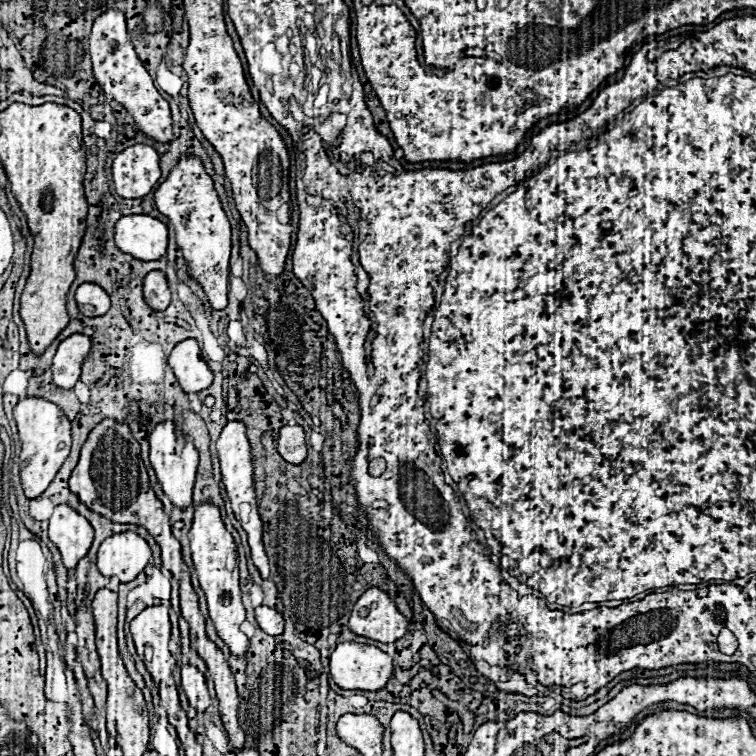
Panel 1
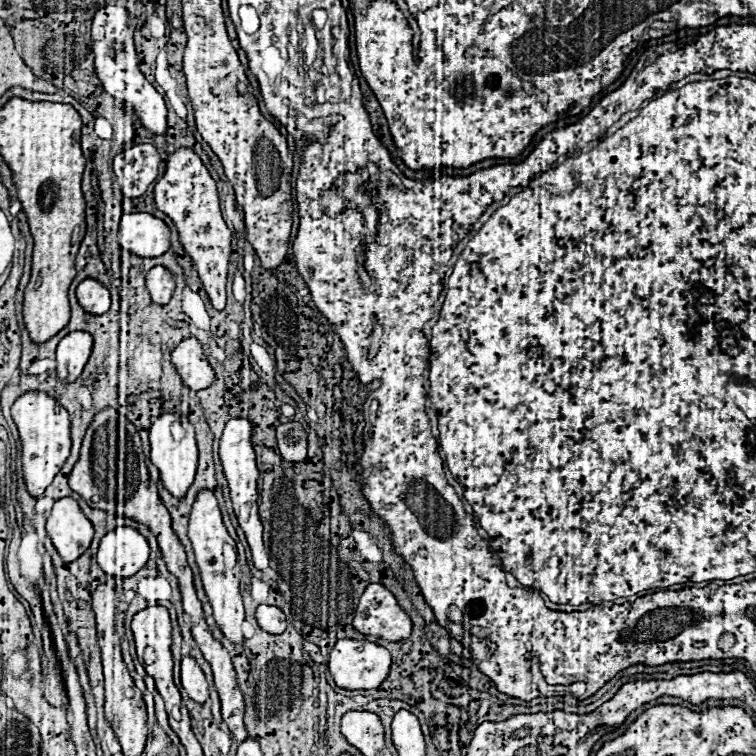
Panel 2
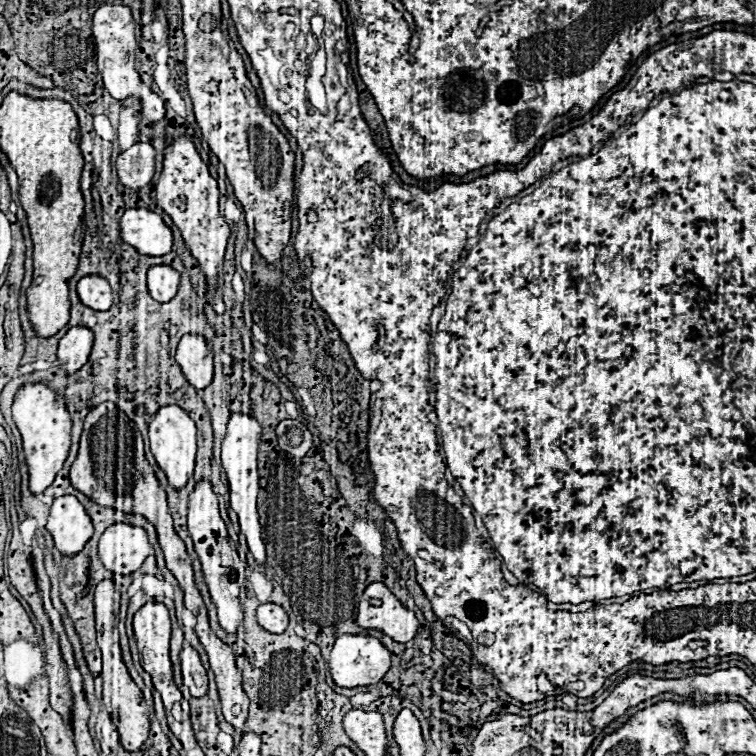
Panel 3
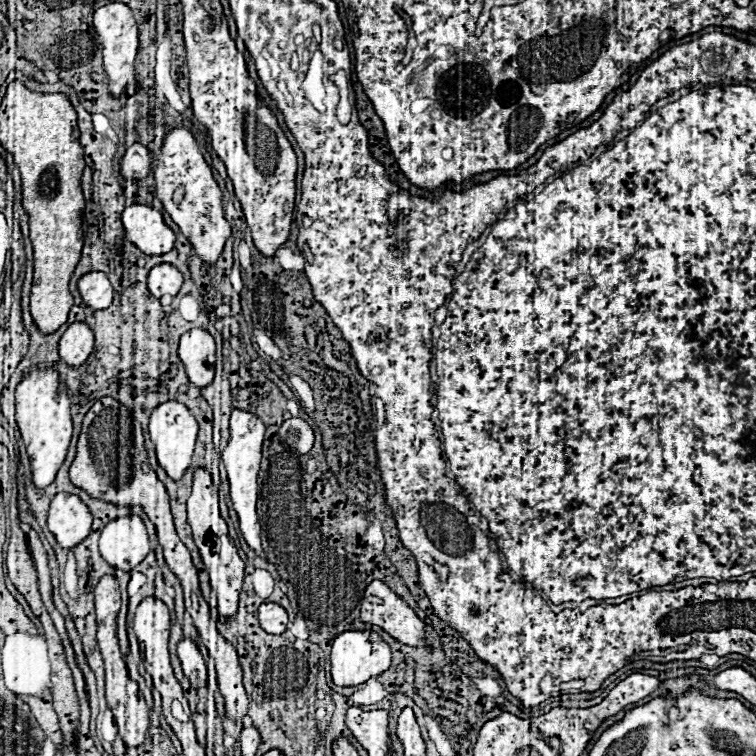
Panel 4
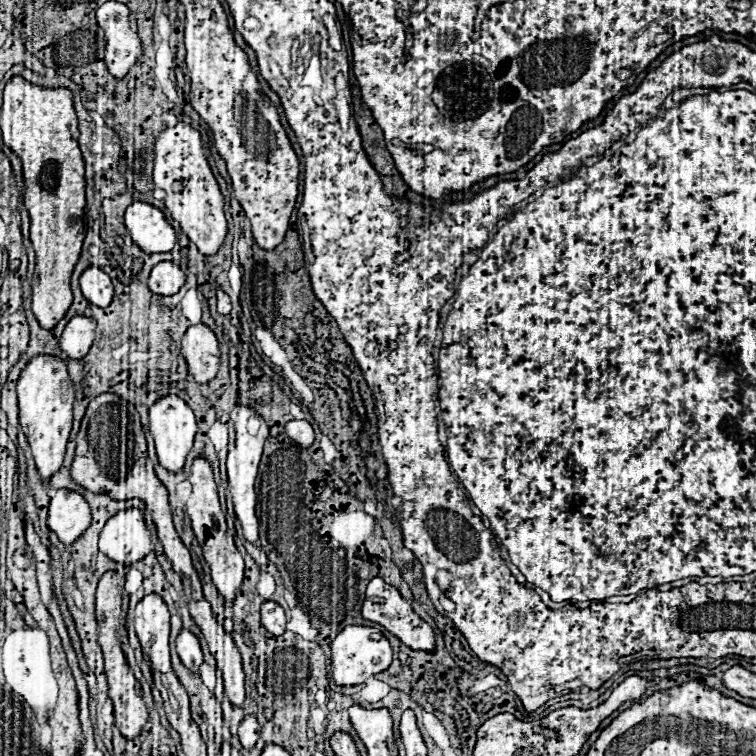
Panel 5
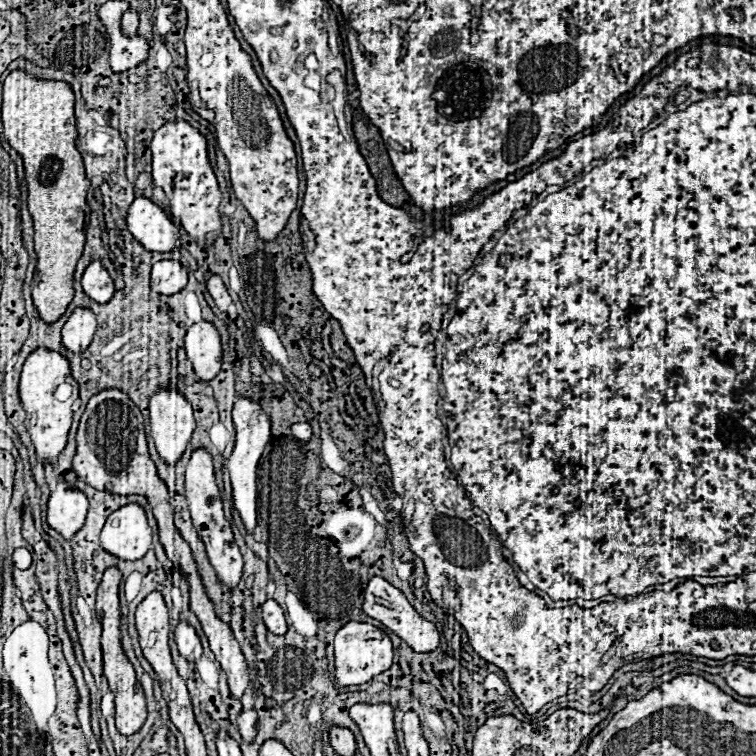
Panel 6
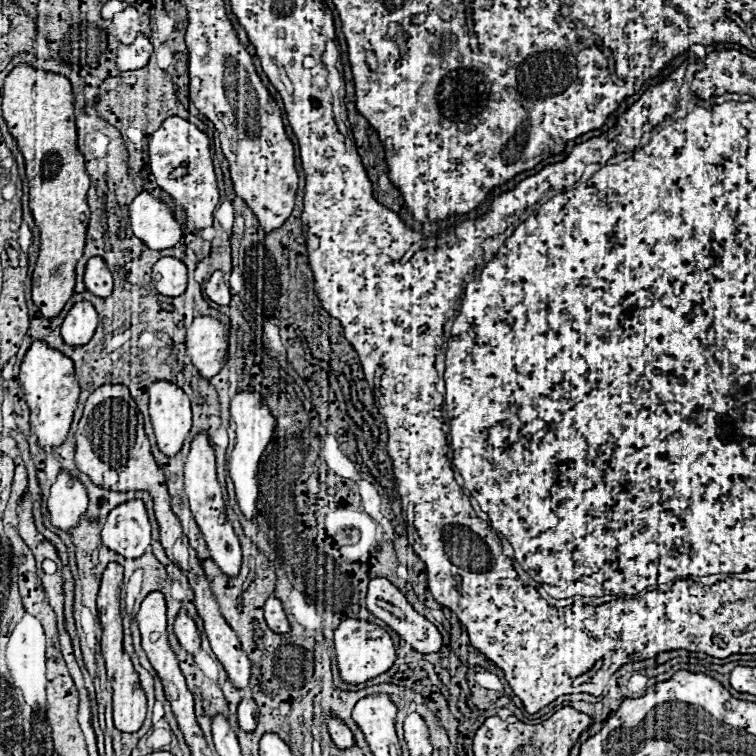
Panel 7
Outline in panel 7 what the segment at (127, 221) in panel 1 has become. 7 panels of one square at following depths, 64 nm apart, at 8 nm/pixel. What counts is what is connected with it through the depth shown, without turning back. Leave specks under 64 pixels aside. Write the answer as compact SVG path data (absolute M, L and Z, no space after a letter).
M140 192L130 204L130 226L152 250L172 248L182 238L182 226L172 210L150 192Z

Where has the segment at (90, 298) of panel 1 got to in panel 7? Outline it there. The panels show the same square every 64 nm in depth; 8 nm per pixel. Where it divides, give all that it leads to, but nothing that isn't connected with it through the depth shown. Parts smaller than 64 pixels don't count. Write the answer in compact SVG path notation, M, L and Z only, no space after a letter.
M94 256L88 260L84 284L98 298L106 298L112 294L112 274L110 274L110 270L102 258Z

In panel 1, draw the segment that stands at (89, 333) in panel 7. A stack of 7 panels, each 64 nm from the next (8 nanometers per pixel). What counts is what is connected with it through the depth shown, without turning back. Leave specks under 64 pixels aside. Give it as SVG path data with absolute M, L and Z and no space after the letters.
M72 334L60 342L54 356L54 366L52 366L56 386L68 390L78 382L80 370L82 370L84 358L90 352L90 346L92 346L90 338L84 334Z

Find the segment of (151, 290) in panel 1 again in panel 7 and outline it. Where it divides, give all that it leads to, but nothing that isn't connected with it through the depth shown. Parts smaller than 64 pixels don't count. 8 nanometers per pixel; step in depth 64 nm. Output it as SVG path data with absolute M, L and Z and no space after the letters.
M164 256L152 268L154 288L164 296L180 296L186 290L186 264L178 258Z

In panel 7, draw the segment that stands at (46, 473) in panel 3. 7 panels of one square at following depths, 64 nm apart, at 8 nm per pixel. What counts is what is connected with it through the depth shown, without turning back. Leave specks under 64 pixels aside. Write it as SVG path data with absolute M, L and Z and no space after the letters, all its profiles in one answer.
M34 340L22 360L20 384L26 394L26 402L30 408L30 424L38 438L38 444L60 446L70 430L72 412L76 410L80 396L80 384L74 372L74 362L62 352L50 348L46 342Z

